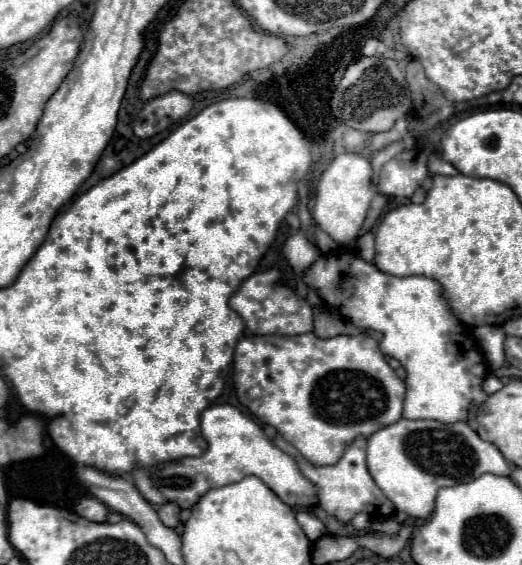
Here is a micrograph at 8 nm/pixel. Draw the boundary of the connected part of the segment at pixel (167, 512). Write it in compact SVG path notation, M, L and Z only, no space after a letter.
M166 502L166 504L162 504L162 506L158 508L158 516L160 516L160 520L162 520L166 526L176 528L178 516L180 516L180 508L178 508L174 502Z

